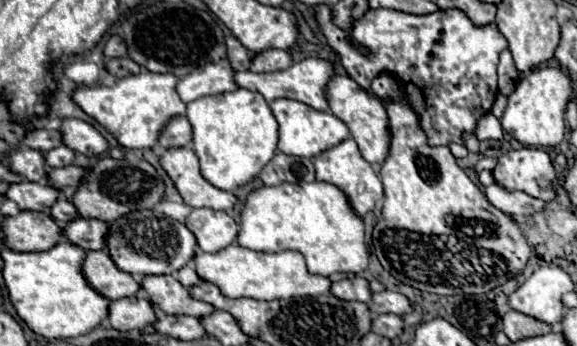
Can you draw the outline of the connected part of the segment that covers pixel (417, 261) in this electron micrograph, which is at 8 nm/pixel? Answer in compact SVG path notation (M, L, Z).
M375 76L371 90L385 102L391 128L391 154L381 166L385 186L385 204L381 218L373 228L373 248L383 264L399 282L433 294L485 294L521 274L531 256L531 246L519 224L499 212L481 192L481 188L457 164L449 146L427 144L427 134L419 126L419 116L403 100L403 88L391 76Z

